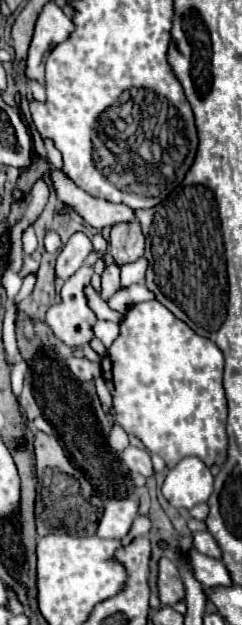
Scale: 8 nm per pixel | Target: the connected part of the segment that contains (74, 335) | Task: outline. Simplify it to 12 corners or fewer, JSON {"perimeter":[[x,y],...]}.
{"perimeter":[[91,251],[65,281],[47,323],[69,347],[93,339],[95,313],[83,287],[103,253]]}

